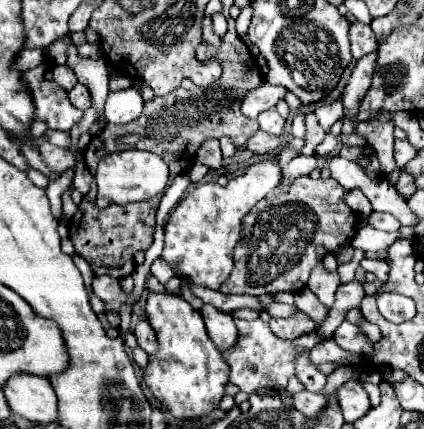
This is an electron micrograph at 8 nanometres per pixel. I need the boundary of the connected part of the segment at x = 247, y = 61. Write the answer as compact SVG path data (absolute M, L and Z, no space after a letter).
M228 16L228 22L230 22L230 26L228 26L228 32L220 38L222 40L220 48L212 48L206 44L200 44L196 48L198 60L208 60L208 58L216 56L222 62L222 68L224 68L222 78L216 84L210 84L206 88L196 86L190 78L184 78L180 82L180 86L176 86L170 94L154 96L150 102L146 102L142 116L132 120L130 124L124 124L124 126L106 124L106 128L100 134L96 134L84 150L84 160L90 166L90 172L96 170L98 162L106 154L112 154L118 148L124 148L124 146L116 144L116 136L130 134L130 132L136 132L142 136L142 140L136 144L140 150L152 150L160 158L164 158L164 162L170 166L170 182L178 174L190 170L190 166L196 158L196 150L208 138L228 136L228 138L232 138L232 142L238 150L246 150L246 140L258 130L258 122L246 118L240 112L240 96L244 96L244 92L250 92L252 88L258 88L260 84L264 84L266 78L260 72L248 46L238 36L236 24L230 16Z

